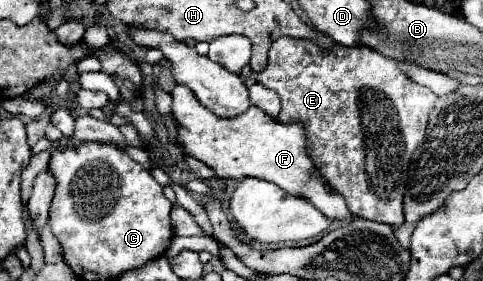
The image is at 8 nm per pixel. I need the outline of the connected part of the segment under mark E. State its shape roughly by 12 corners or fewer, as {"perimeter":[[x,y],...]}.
{"perimeter":[[278,37],[256,83],[354,217],[404,225],[436,95]]}

